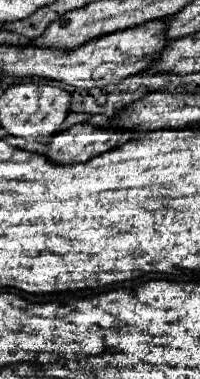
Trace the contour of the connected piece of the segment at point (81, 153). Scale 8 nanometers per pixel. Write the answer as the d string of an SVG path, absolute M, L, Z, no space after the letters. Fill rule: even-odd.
M81 124L55 134L51 138L49 150L47 150L47 158L51 158L57 164L87 162L93 156L97 156L97 138L83 140L81 138Z

